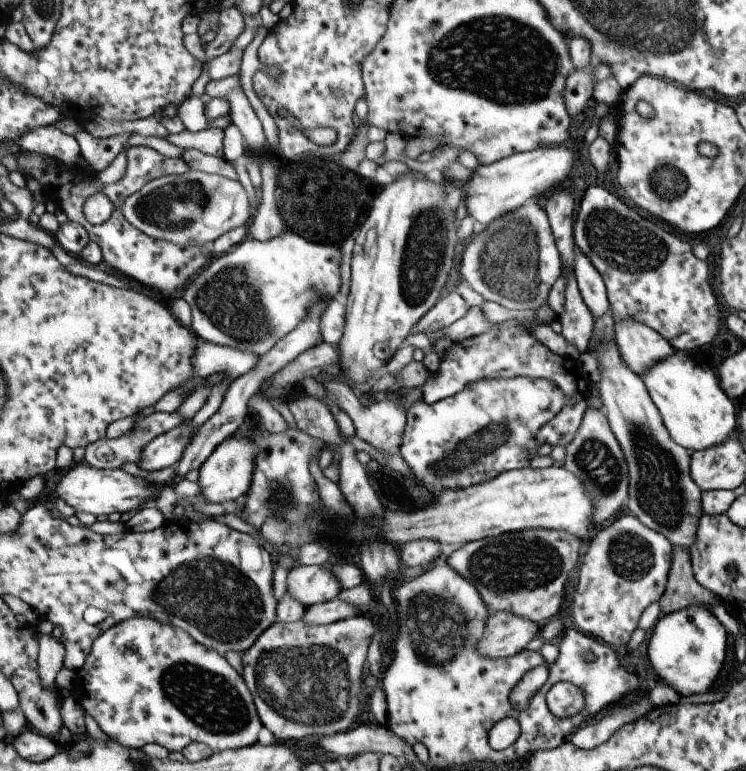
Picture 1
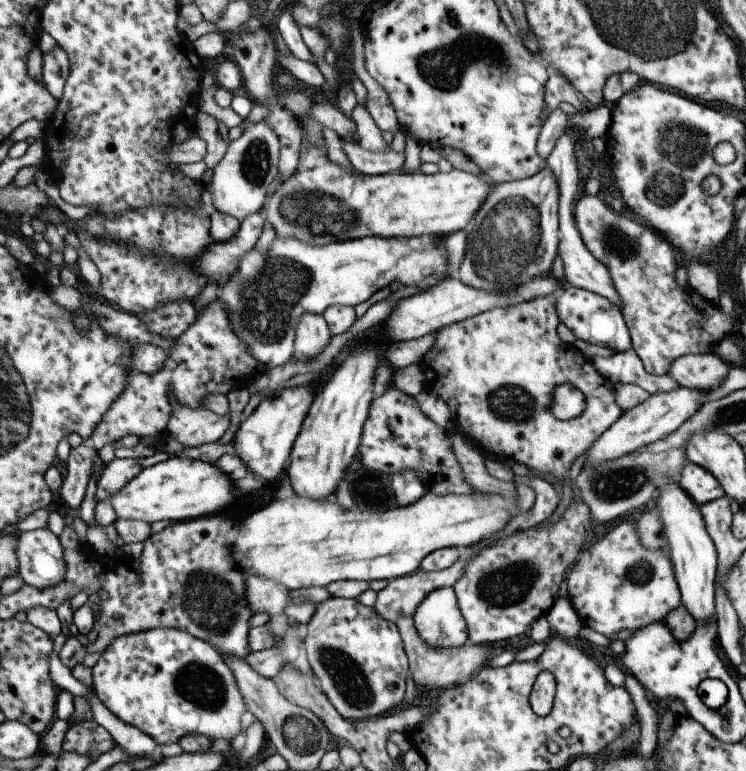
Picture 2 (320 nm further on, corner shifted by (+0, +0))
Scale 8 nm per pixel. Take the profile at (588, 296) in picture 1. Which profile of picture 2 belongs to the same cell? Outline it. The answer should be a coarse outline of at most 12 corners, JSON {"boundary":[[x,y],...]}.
{"boundary":[[567,285],[559,323],[575,339],[614,353],[632,348],[619,308]]}

